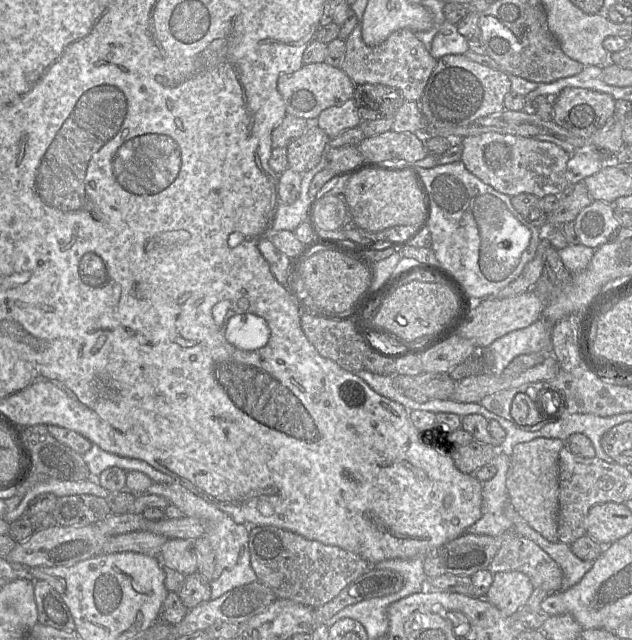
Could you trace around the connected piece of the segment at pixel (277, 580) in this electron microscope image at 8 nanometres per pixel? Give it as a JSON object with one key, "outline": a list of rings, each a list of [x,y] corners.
{"outline":[[[249,526],[250,563],[257,581],[269,587],[280,599],[289,599],[317,608],[335,598],[349,583],[367,572],[372,564],[361,556],[338,546],[310,540],[290,530],[275,526]]]}

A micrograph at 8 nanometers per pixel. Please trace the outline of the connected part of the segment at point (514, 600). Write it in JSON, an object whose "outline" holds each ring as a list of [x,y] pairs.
{"outline":[[[518,571],[497,572],[493,575],[493,582],[487,591],[485,598],[503,614],[512,616],[520,607],[527,605],[533,589],[534,587],[530,579],[524,573]]]}

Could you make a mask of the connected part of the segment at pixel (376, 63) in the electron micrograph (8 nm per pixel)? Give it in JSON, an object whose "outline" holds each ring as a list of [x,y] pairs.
{"outline":[[[358,23],[345,43],[346,53],[341,69],[355,85],[386,85],[401,91],[405,100],[419,102],[437,59],[430,54],[412,30],[399,29],[381,44],[369,46],[363,41],[361,25]]]}

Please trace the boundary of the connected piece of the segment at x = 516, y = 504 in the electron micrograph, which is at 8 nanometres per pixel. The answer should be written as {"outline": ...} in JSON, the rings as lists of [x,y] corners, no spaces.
{"outline":[[[539,437],[513,447],[506,477],[510,505],[543,538],[558,540],[559,452],[565,441]]]}

